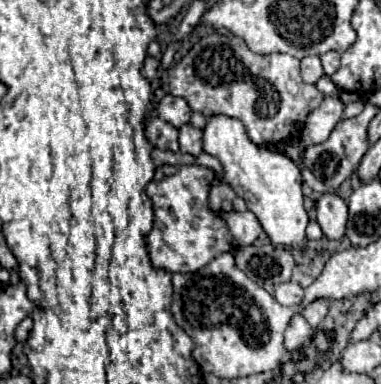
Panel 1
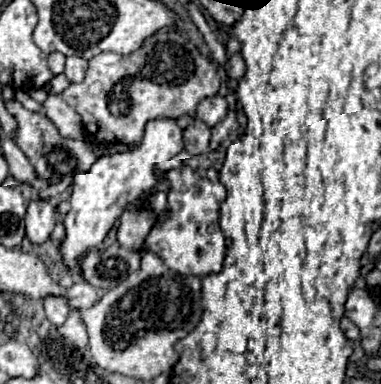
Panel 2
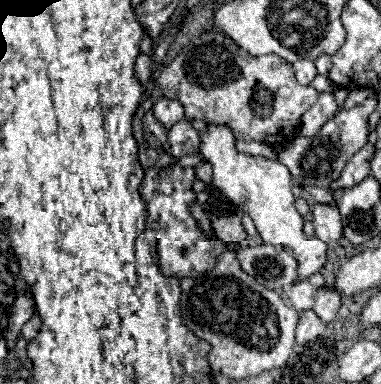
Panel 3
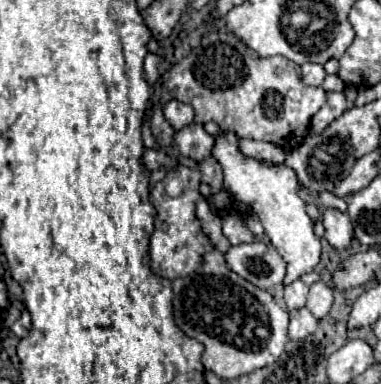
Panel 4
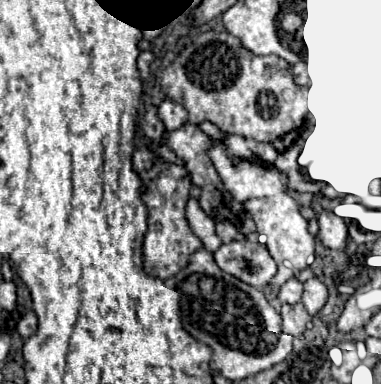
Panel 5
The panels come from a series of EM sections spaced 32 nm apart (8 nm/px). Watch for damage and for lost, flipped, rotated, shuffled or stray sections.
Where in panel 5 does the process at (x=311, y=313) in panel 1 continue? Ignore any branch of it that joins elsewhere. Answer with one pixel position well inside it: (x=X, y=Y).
(x=316, y=294)

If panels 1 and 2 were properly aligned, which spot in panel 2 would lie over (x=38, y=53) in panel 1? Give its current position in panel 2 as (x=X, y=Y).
(x=349, y=52)

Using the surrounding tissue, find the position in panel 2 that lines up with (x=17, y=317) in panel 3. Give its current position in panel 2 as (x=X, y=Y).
(x=365, y=317)

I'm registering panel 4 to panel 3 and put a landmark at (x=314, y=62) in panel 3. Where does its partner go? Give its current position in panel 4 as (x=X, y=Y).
(x=323, y=63)

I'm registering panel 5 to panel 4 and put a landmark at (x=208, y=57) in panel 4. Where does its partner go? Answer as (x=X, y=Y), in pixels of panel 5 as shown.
(x=201, y=56)

